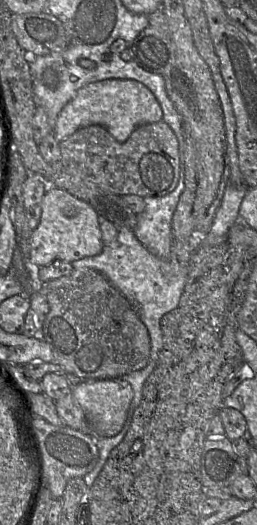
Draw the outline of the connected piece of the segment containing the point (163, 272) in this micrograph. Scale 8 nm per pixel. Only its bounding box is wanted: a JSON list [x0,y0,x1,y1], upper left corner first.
[73,228,189,488]

